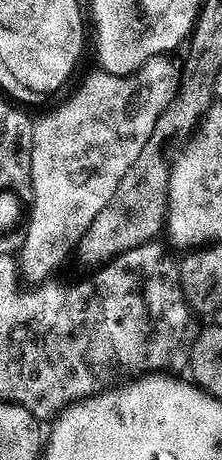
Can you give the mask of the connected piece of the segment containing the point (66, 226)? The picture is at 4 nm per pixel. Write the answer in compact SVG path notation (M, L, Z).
M166 54L154 56L127 76L101 70L90 72L83 78L82 85L59 108L34 120L32 142L28 149L30 199L28 219L24 225L26 238L16 252L18 271L25 283L27 280L27 285L37 286L49 281L53 277L50 275L69 256L71 259L84 230L92 226L92 218L96 218L96 214L108 206L112 194L116 194L116 186L120 186L120 178L128 174L128 166L132 166L140 150L144 150L144 142L148 142L152 126L156 126L156 118L164 114L168 102L172 102L178 89L180 64L177 59L170 59L174 58Z

